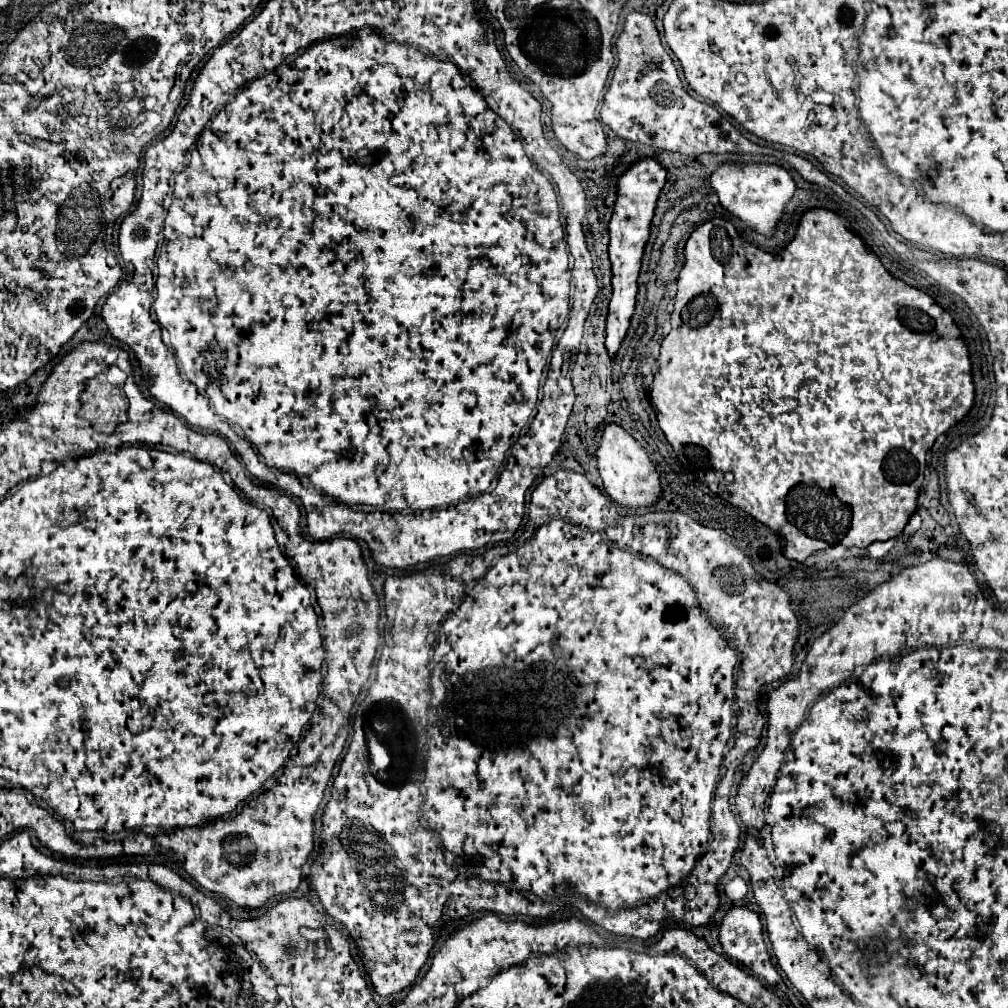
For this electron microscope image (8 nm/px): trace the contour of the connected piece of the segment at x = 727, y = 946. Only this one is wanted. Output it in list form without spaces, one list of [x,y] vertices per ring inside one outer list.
[[[732,908],[720,926],[720,944],[730,958],[738,960],[744,968],[754,972],[754,976],[770,984],[770,970],[774,970],[774,966],[756,912],[748,908]]]

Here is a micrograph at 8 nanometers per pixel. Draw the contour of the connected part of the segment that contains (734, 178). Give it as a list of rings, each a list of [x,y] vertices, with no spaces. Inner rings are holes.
[[[724,162],[710,176],[710,184],[720,198],[720,204],[754,228],[760,234],[770,236],[776,228],[776,222],[782,216],[786,202],[792,198],[796,184],[788,170],[776,164],[744,164],[744,162]]]

